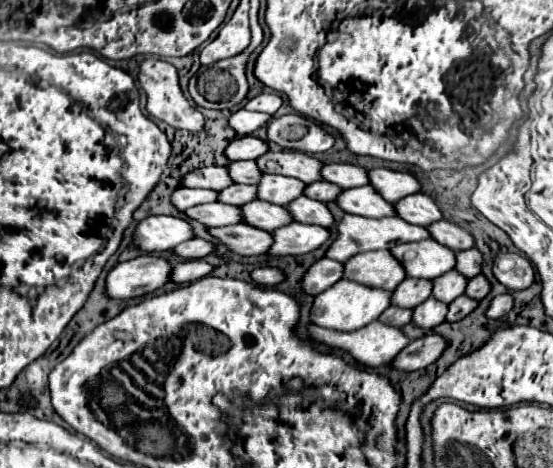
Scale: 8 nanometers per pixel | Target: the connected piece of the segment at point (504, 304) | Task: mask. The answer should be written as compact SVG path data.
M504 293L504 295L498 295L498 297L492 299L490 309L486 311L486 315L488 315L490 319L500 319L502 315L510 313L512 309L514 309L514 297L512 297L510 293Z

